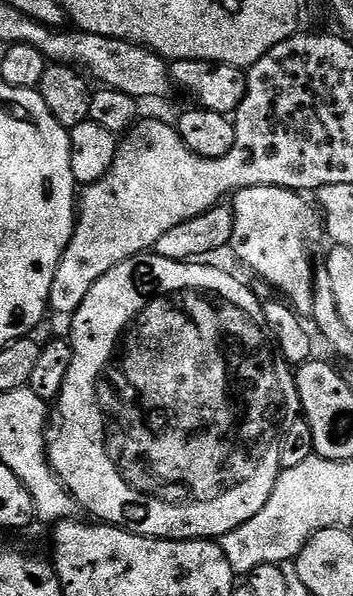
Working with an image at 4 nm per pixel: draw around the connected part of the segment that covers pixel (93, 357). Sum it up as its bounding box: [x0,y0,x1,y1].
[45,252,302,542]

